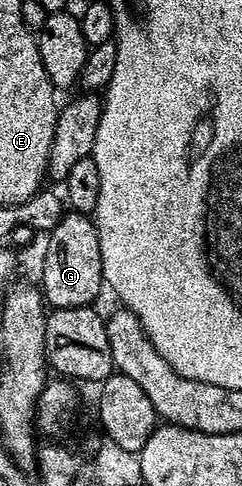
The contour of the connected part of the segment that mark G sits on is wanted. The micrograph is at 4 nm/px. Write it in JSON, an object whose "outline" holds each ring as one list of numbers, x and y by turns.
{"outline":[[73,212,63,213,60,224,48,232,46,255,42,258,42,297,54,308,80,308,97,303,98,293,104,290,102,277,102,257,100,256,100,236,93,217]]}

